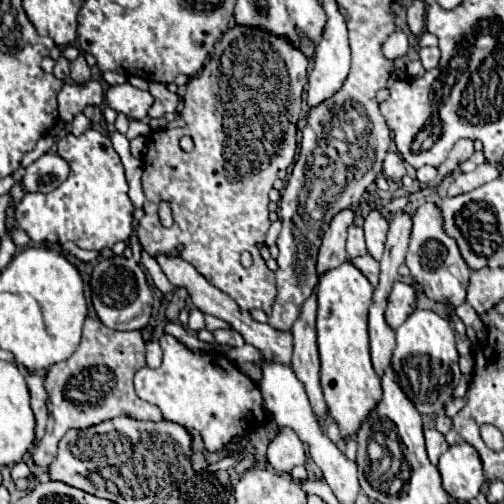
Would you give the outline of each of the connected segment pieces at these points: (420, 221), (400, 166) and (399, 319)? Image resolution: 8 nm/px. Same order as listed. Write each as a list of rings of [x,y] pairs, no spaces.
[[[424,203],[412,215],[412,233],[406,253],[406,265],[412,277],[422,285],[428,299],[438,303],[452,303],[454,307],[466,299],[466,287],[472,269],[468,269],[466,261],[460,257],[456,241],[452,241],[452,237],[444,233],[444,219],[440,217],[440,207],[434,203]]]
[[[388,153],[386,159],[384,159],[384,175],[386,175],[386,179],[398,183],[406,175],[402,157],[398,157],[396,153]]]
[[[396,281],[394,289],[388,297],[388,309],[386,309],[386,323],[392,329],[398,329],[406,317],[414,311],[416,307],[416,291],[412,285],[404,281]]]

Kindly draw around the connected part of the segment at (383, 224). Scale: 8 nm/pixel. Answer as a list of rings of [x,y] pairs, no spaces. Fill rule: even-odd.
[[[370,211],[370,215],[364,221],[364,235],[366,235],[366,247],[368,255],[380,261],[384,253],[384,243],[386,243],[386,233],[388,233],[388,221],[384,215],[378,211]]]

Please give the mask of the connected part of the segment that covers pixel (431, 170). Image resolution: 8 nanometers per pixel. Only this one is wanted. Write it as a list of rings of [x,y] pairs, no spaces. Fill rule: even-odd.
[[[424,165],[416,171],[416,179],[420,183],[432,183],[436,177],[438,177],[438,171],[436,171],[436,167],[430,167],[430,165]]]

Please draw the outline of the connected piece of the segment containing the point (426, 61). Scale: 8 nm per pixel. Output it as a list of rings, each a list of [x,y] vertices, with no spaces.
[[[424,47],[420,49],[420,61],[426,69],[434,69],[440,61],[440,49],[438,47]]]

